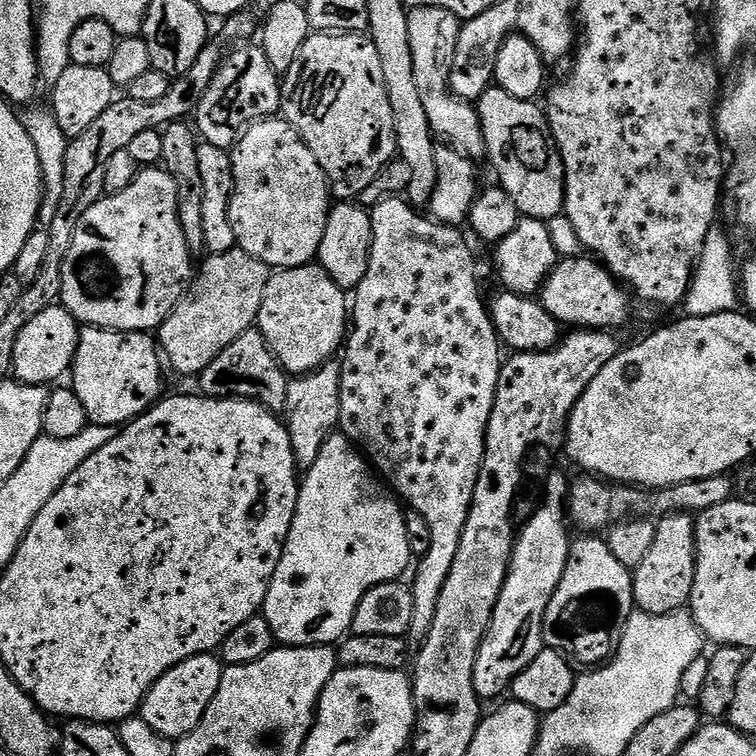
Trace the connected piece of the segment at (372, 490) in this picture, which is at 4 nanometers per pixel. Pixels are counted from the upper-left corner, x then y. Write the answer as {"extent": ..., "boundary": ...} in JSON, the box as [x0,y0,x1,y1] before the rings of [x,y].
{"extent":[262,434,414,648],"boundary":[[[334,434],[324,443],[322,450],[318,454],[318,459],[314,461],[314,466],[310,466],[303,473],[294,522],[290,526],[290,534],[284,543],[282,558],[278,562],[278,570],[274,570],[274,578],[270,582],[268,593],[264,599],[262,615],[266,618],[266,622],[270,622],[270,628],[281,645],[290,648],[313,648],[315,644],[332,646],[349,635],[352,619],[354,618],[354,610],[358,610],[358,602],[362,602],[364,595],[374,586],[384,584],[387,580],[400,580],[403,577],[403,572],[408,568],[408,563],[410,563],[409,568],[413,563],[414,557],[410,550],[408,535],[406,534],[405,515],[406,512],[402,507],[401,501],[389,491],[385,481],[377,475],[371,463],[362,455],[361,449],[353,444],[347,436]]]}

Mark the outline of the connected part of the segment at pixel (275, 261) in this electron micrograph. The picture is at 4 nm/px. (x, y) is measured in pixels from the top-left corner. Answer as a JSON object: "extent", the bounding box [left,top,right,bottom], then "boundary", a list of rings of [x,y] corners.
{"extent":[230,118,334,269],"boundary":[[[283,118],[258,120],[243,129],[242,135],[231,149],[232,197],[230,198],[230,226],[234,226],[236,247],[258,258],[269,269],[300,268],[311,264],[320,255],[322,234],[326,234],[328,213],[334,207],[328,176],[318,166],[318,158],[310,154],[306,142]]]}

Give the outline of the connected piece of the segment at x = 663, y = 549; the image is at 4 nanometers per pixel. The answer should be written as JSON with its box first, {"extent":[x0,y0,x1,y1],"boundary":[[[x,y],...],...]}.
{"extent":[632,512,696,614],"boundary":[[[671,512],[656,520],[652,549],[632,572],[635,607],[646,614],[670,614],[689,607],[696,569],[696,522],[689,513]]]}

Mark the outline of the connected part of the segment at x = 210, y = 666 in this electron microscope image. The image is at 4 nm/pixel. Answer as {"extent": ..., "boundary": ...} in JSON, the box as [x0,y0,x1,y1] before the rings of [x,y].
{"extent":[138,654,225,742],"boundary":[[[201,654],[194,658],[186,658],[178,666],[166,670],[140,703],[138,713],[141,720],[145,720],[154,730],[175,742],[181,736],[188,736],[202,722],[202,714],[206,714],[206,706],[214,702],[214,694],[218,694],[218,686],[222,682],[225,665],[219,655]]]}

